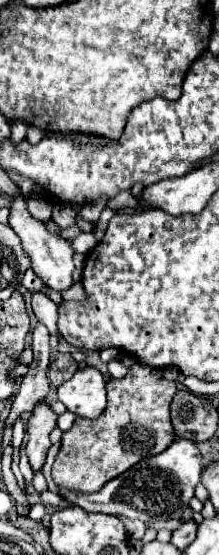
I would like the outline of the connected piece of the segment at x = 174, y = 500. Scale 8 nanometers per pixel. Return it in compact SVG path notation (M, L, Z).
M175 439L163 453L147 457L131 467L127 473L111 479L101 491L97 493L77 493L65 487L57 487L59 495L81 509L93 513L107 513L107 515L125 515L129 519L139 519L143 523L159 521L159 519L179 519L181 513L189 507L191 497L195 495L195 485L201 479L203 459L193 441Z

